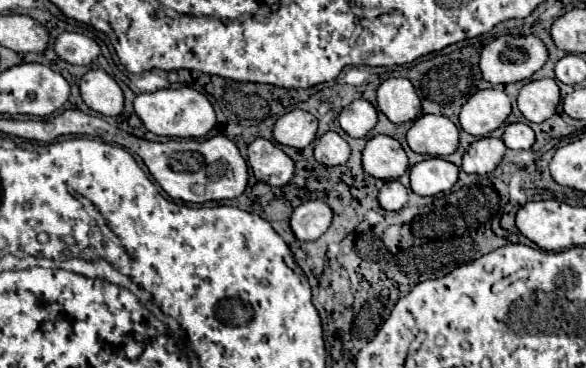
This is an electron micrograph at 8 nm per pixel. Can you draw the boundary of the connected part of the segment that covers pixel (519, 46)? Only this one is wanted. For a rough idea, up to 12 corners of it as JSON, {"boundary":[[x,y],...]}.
{"boundary":[[504,35],[480,53],[492,85],[530,79],[548,59],[534,35]]}

